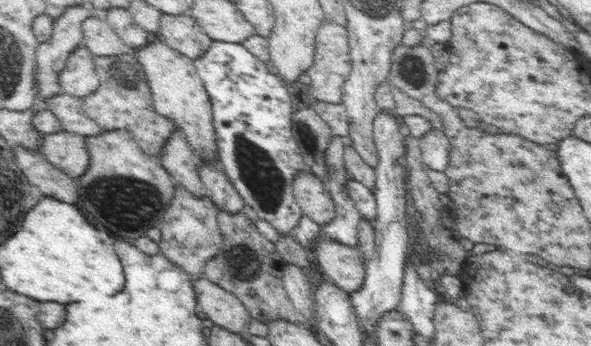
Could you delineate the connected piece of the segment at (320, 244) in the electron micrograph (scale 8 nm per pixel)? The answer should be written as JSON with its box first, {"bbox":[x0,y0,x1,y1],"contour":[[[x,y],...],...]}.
{"bbox":[311,237,365,296],"contour":[[[322,237],[315,243],[311,257],[319,262],[317,268],[323,269],[323,278],[345,291],[346,296],[359,291],[365,283],[365,260],[353,247]]]}

